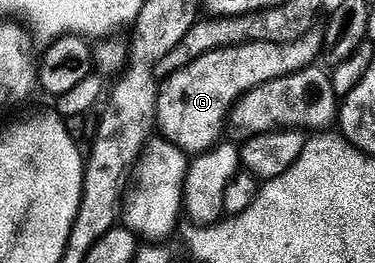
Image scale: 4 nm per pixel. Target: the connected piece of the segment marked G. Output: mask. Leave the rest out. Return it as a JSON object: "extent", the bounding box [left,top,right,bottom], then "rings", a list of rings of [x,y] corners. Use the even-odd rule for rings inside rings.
{"extent":[157,33,324,157],"rings":[[[310,33],[295,43],[240,42],[209,51],[187,67],[170,75],[158,88],[157,130],[165,142],[176,145],[187,156],[197,157],[217,147],[224,135],[226,120],[235,103],[252,89],[285,75],[303,71],[324,51],[321,34]]]}

